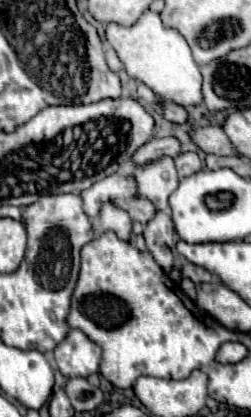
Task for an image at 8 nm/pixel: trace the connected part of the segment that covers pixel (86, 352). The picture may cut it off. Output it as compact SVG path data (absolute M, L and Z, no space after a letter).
M70 330L68 336L54 348L58 370L66 378L90 376L98 372L100 348L92 344L80 330Z

